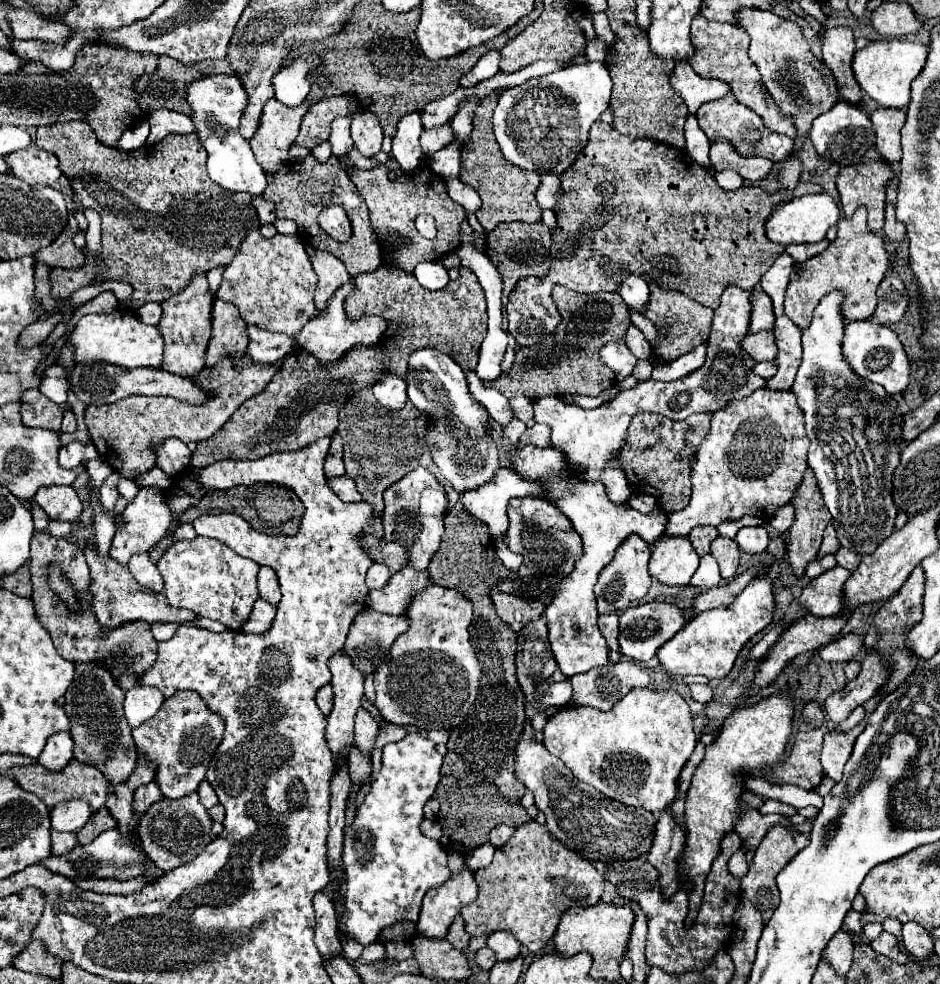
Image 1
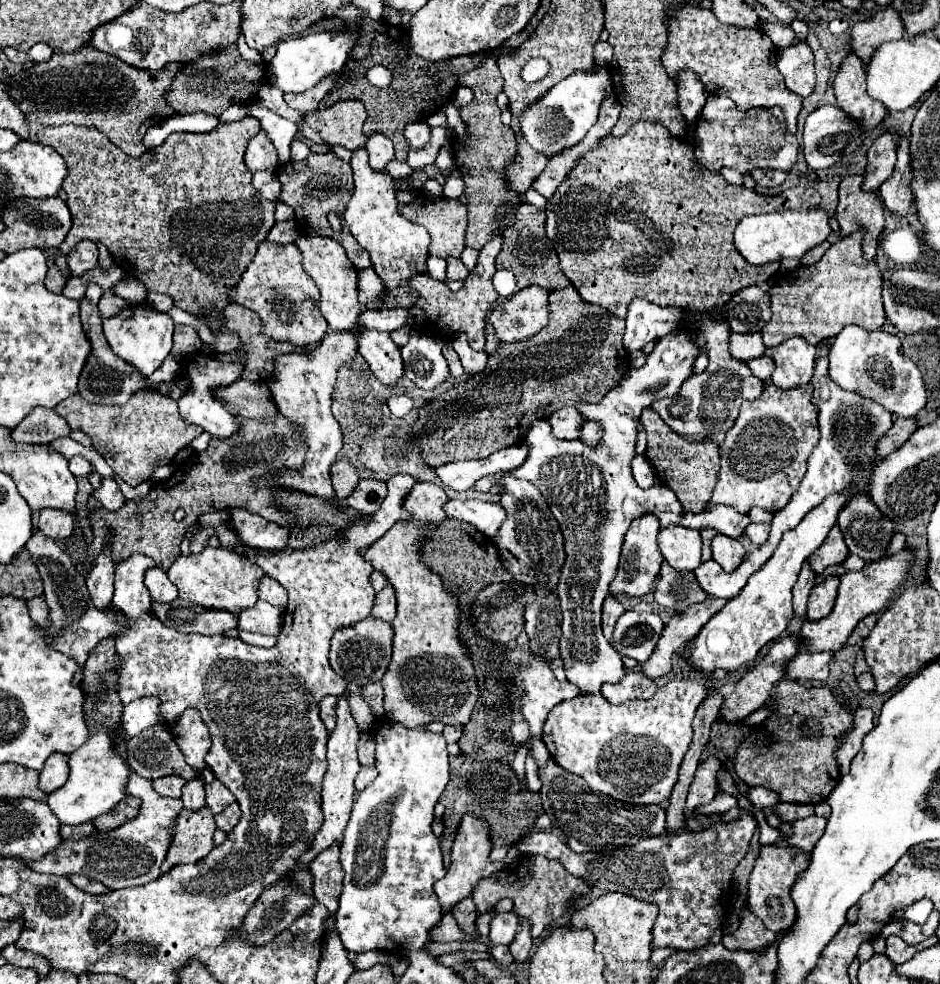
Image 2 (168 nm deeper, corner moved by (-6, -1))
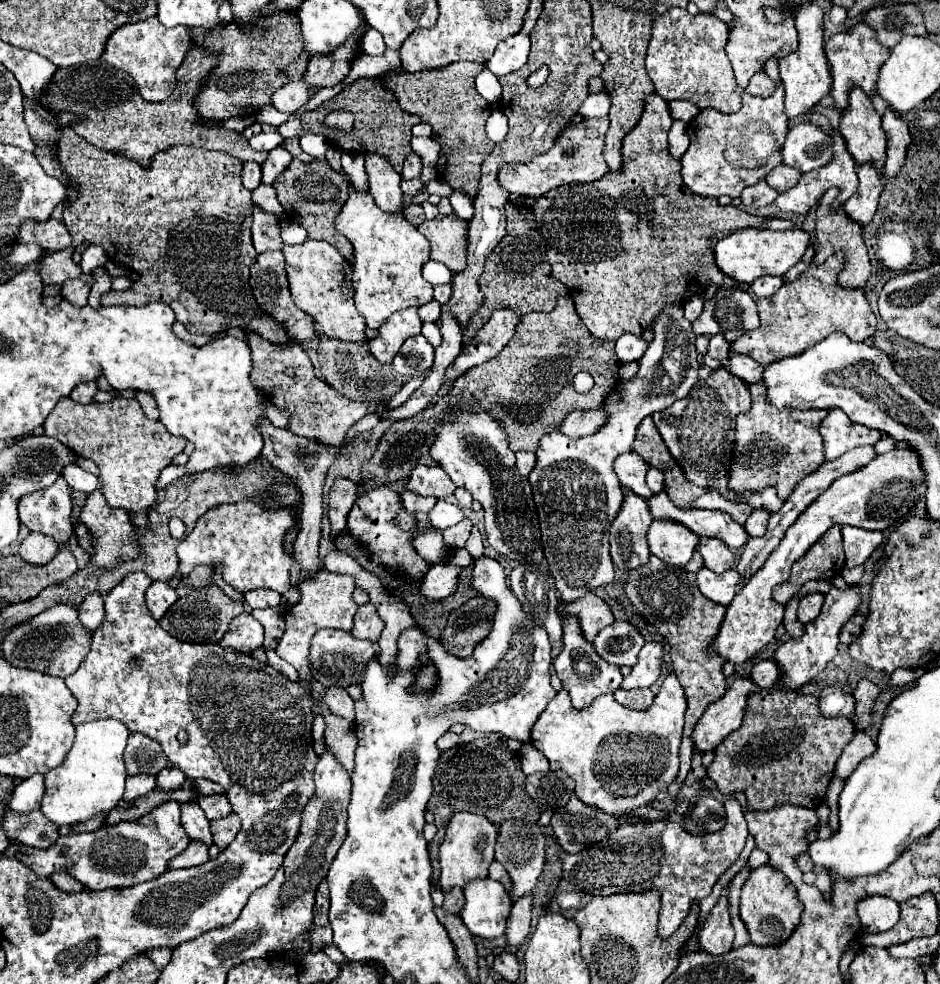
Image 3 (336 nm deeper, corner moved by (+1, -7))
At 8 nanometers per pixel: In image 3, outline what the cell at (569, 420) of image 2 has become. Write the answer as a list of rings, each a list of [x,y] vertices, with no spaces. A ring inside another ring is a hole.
[[[604,407],[594,411],[574,411],[562,421],[560,431],[572,439],[580,439],[596,433],[596,429],[604,425],[604,421],[608,421],[608,413],[604,413]]]

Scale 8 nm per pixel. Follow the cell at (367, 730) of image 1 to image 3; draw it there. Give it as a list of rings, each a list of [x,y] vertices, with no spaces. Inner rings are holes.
[[[328,687],[328,691],[324,693],[322,701],[330,707],[330,711],[334,715],[340,715],[348,721],[354,721],[354,701],[352,697],[346,693],[346,689],[340,687]]]

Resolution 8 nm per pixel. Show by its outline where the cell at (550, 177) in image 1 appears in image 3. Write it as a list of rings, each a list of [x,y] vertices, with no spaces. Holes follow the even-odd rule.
[[[608,117],[582,119],[576,129],[566,129],[554,143],[554,147],[526,163],[504,163],[498,169],[498,183],[508,193],[518,193],[522,197],[540,197],[554,187],[570,183],[592,183],[608,173],[608,163],[602,157],[604,135],[608,131]]]

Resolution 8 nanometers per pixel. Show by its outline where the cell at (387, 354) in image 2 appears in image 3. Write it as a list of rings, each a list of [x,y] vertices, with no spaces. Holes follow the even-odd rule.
[[[304,241],[302,245],[284,245],[282,253],[286,257],[286,275],[292,301],[306,311],[328,337],[366,345],[368,339],[364,335],[364,317],[360,317],[354,307],[352,265],[340,255],[340,251],[326,241]]]

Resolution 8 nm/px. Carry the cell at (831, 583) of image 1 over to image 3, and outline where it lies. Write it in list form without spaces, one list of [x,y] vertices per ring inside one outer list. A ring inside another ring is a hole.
[[[808,593],[800,599],[800,605],[798,605],[798,621],[800,623],[810,623],[818,617],[820,609],[822,609],[822,601],[824,601],[824,595],[822,593]]]

